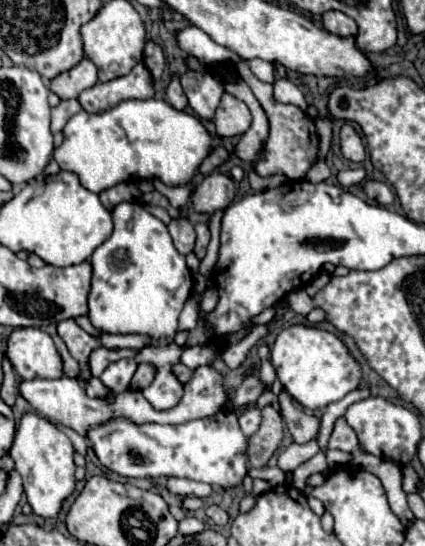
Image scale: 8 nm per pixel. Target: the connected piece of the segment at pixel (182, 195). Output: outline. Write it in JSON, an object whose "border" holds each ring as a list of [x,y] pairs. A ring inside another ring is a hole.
{"border":[[[154,179],[152,183],[154,183],[154,189],[156,189],[156,191],[160,191],[162,195],[166,195],[166,197],[170,199],[172,207],[182,207],[182,205],[186,205],[186,201],[188,201],[188,197],[190,197],[190,191],[192,191],[192,187],[190,187],[190,185],[166,187],[160,179]]]}

